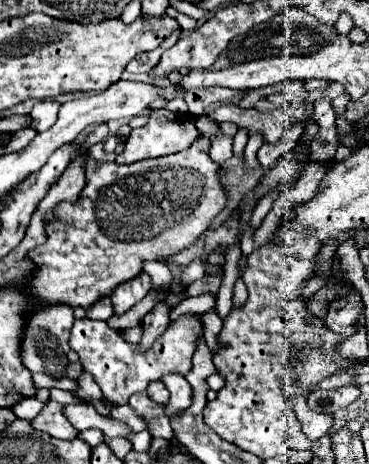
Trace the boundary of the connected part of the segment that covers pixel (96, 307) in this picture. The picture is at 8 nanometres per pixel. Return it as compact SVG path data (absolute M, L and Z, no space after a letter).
M110 296L100 298L98 302L94 302L94 304L86 310L86 316L88 316L88 318L94 318L94 320L108 320L112 314L114 314L114 312L112 312Z

